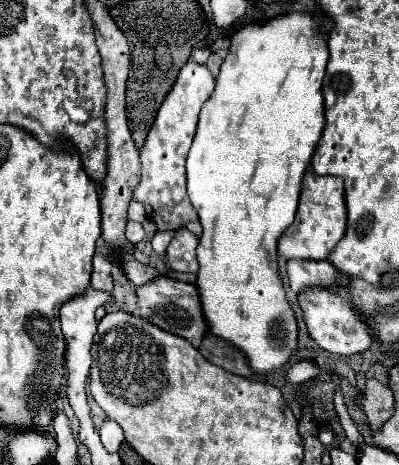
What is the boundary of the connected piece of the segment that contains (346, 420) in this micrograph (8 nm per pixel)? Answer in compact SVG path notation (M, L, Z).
M340 388L335 391L333 402L340 424L345 432L346 439L356 447L364 445L364 438L348 413L347 407L345 406L343 393Z

